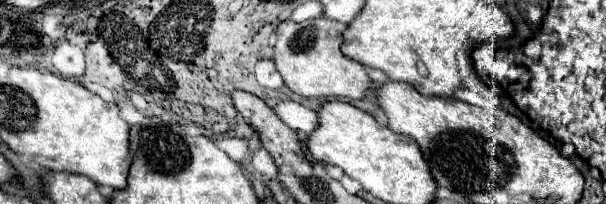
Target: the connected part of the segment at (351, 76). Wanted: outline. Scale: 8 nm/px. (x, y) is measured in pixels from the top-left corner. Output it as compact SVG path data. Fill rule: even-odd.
M316 17L310 21L282 21L276 29L276 45L274 45L274 63L278 73L282 75L286 87L302 97L318 97L318 99L362 99L364 93L372 87L364 65L354 59L348 59L340 51L344 23L332 21L326 17Z

